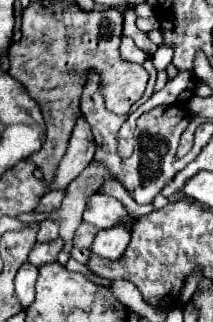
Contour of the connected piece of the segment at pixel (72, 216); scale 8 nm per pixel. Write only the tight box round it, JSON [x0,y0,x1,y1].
[17,161,112,253]

